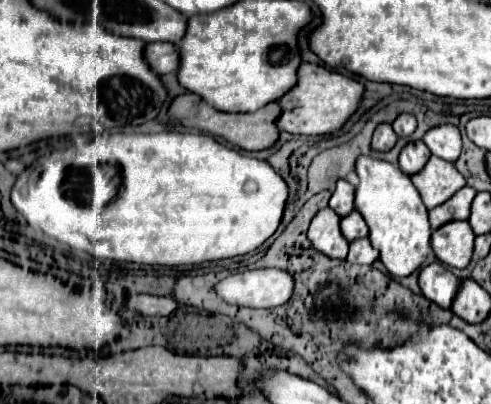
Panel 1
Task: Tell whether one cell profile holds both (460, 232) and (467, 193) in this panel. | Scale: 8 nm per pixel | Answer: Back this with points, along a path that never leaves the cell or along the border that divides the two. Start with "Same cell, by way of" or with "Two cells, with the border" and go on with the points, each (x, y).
Two cells, with the border (433, 231), (437, 230), (440, 226), (446, 225), (446, 222), (468, 221)

